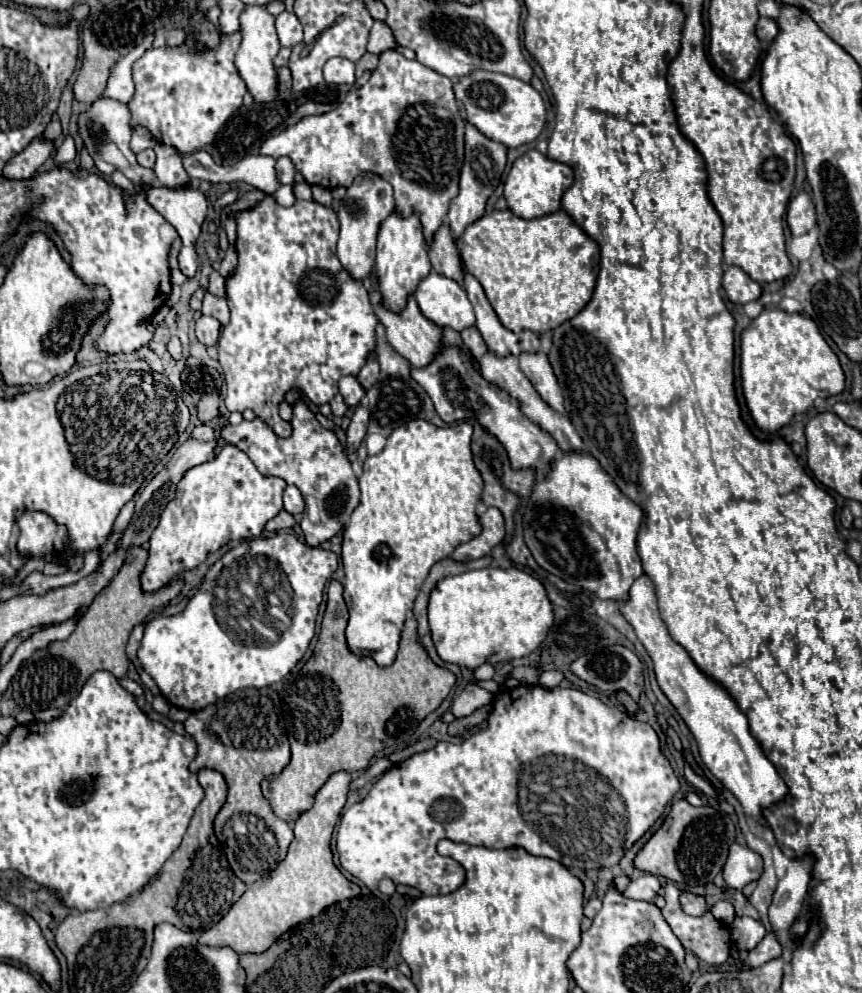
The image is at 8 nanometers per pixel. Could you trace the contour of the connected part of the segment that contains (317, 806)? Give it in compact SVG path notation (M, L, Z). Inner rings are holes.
M335 772L315 794L311 810L303 812L295 822L295 838L289 846L285 860L267 878L251 884L243 896L231 906L231 910L209 930L201 932L199 942L203 946L229 946L237 954L265 952L281 934L301 924L303 920L315 918L327 906L353 898L359 894L359 886L349 882L333 864L329 848L331 834L339 814L345 806L351 776L347 772Z

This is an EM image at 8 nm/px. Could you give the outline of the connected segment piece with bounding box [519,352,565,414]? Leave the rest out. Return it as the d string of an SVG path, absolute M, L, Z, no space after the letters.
M541 352L539 354L521 354L519 366L521 366L523 374L533 382L533 388L541 394L541 398L545 398L545 402L549 402L549 406L553 406L553 410L557 410L559 414L565 414L561 388L551 370L547 354L541 354Z

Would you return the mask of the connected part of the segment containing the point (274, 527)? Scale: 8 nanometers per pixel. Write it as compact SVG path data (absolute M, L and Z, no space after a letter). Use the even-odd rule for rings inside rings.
M281 510L273 520L270 520L266 526L265 529L267 531L279 531L282 529L291 528L295 524L295 520L293 520L293 516L291 514L287 514L285 510Z

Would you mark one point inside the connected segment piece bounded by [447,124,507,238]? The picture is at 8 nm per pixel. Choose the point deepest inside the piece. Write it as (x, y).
(485, 160)

